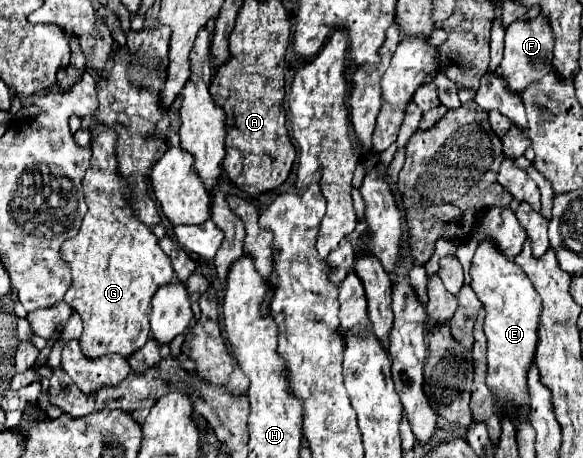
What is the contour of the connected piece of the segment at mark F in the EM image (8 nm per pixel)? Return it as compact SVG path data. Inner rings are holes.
M538 16L536 20L516 20L508 26L506 30L506 42L504 42L504 58L498 66L500 78L504 78L506 86L514 94L522 94L532 82L538 82L548 70L552 70L552 46L554 46L554 36L552 28L548 24L548 18Z

